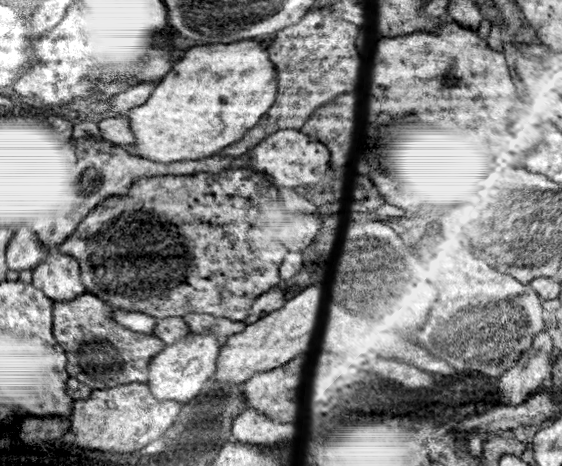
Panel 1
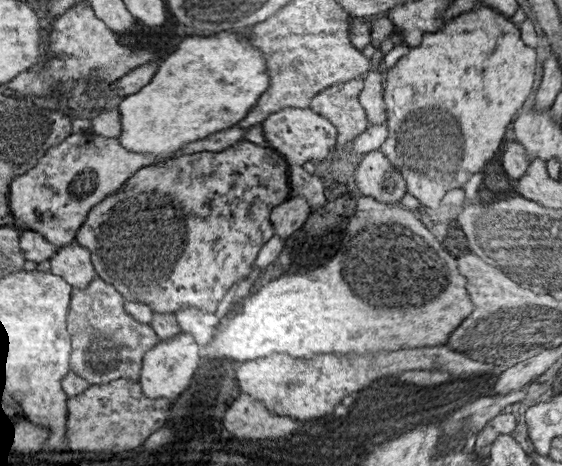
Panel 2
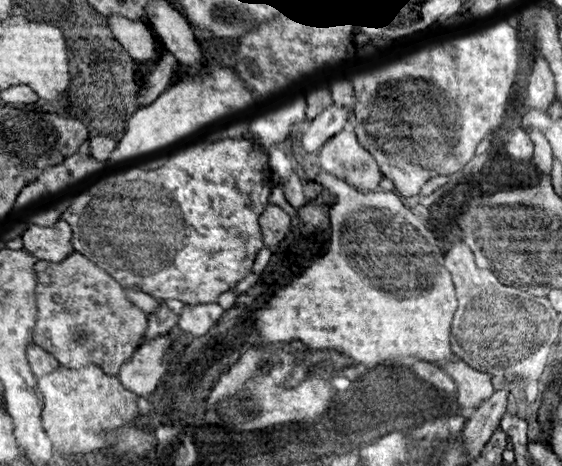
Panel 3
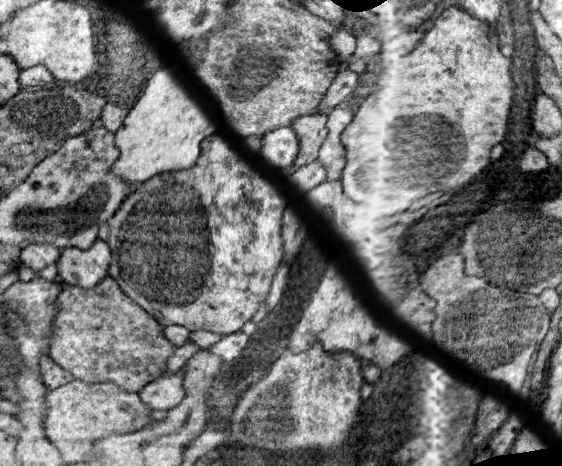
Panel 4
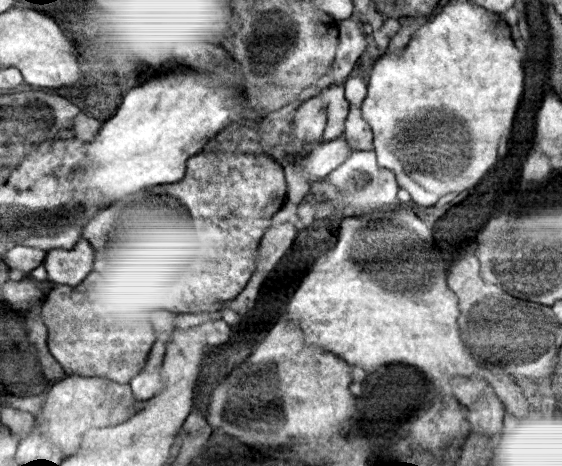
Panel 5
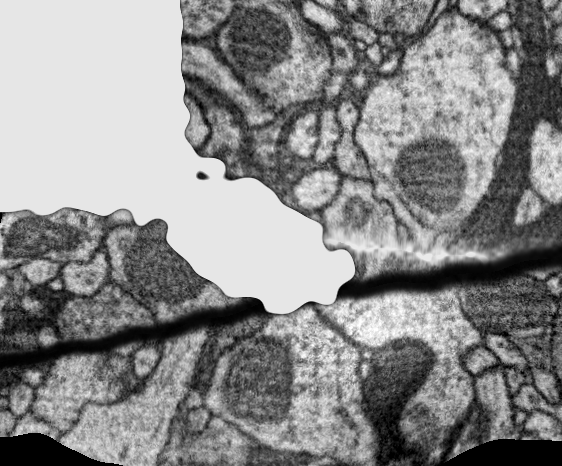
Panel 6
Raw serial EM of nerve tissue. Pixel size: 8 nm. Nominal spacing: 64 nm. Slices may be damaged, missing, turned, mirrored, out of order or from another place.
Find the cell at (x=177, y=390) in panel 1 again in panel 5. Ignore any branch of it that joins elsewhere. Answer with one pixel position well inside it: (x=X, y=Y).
(x=149, y=383)

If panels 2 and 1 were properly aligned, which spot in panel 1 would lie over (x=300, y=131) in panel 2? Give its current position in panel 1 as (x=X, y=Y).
(x=293, y=154)

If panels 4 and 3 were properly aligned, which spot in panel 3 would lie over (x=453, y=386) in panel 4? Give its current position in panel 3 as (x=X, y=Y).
(x=431, y=420)

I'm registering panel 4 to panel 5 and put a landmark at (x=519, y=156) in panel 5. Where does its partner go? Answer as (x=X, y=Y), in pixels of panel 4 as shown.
(x=516, y=156)

